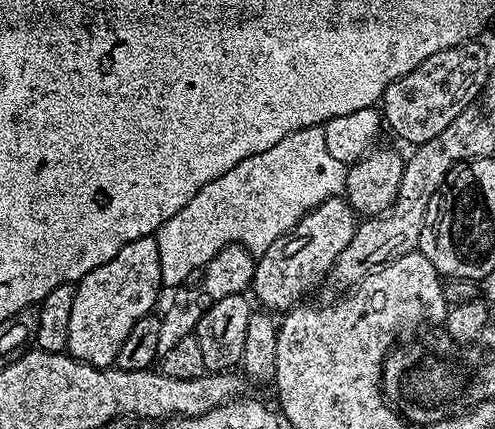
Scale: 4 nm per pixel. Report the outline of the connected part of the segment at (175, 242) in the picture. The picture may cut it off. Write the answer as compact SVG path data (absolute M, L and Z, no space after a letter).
M323 126L307 127L298 133L290 133L278 141L278 145L266 149L266 153L254 153L254 157L246 157L246 161L238 161L230 173L222 173L214 181L202 185L194 197L170 221L160 226L154 238L158 245L158 265L160 281L165 288L175 289L189 282L191 271L199 272L208 266L219 251L233 245L244 247L259 257L278 237L289 234L306 213L310 213L318 205L328 199L343 196L344 182L348 167L337 161L330 153L326 153L326 133Z

